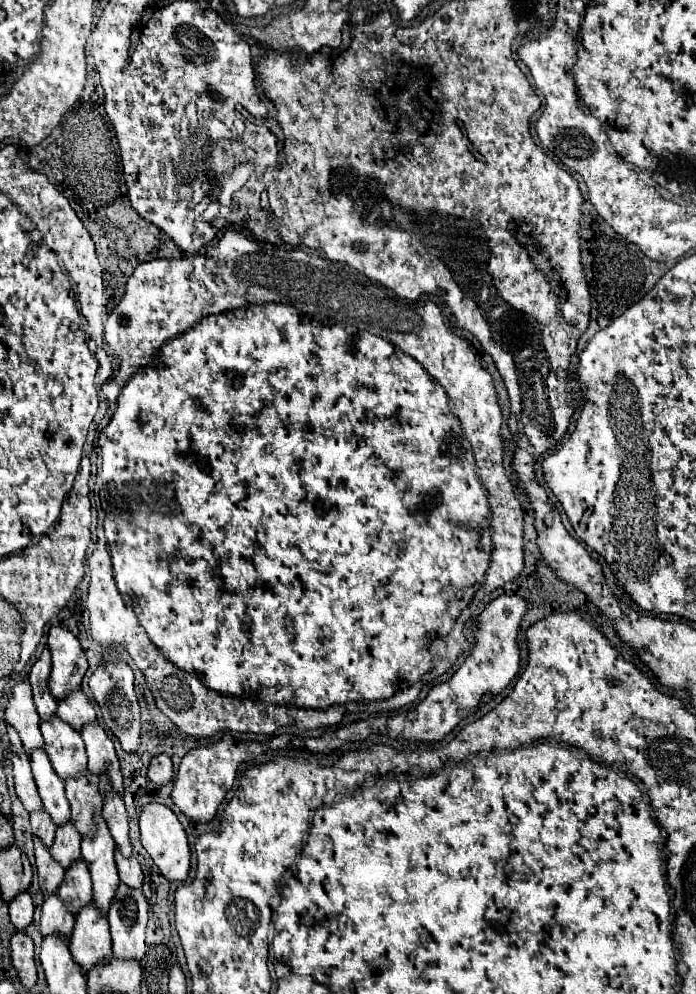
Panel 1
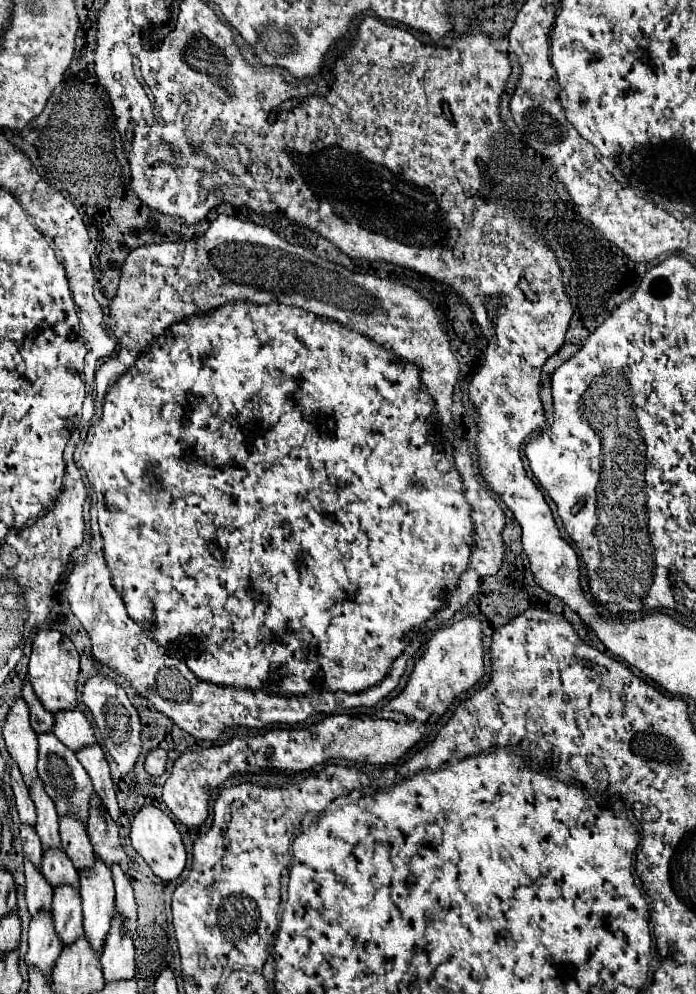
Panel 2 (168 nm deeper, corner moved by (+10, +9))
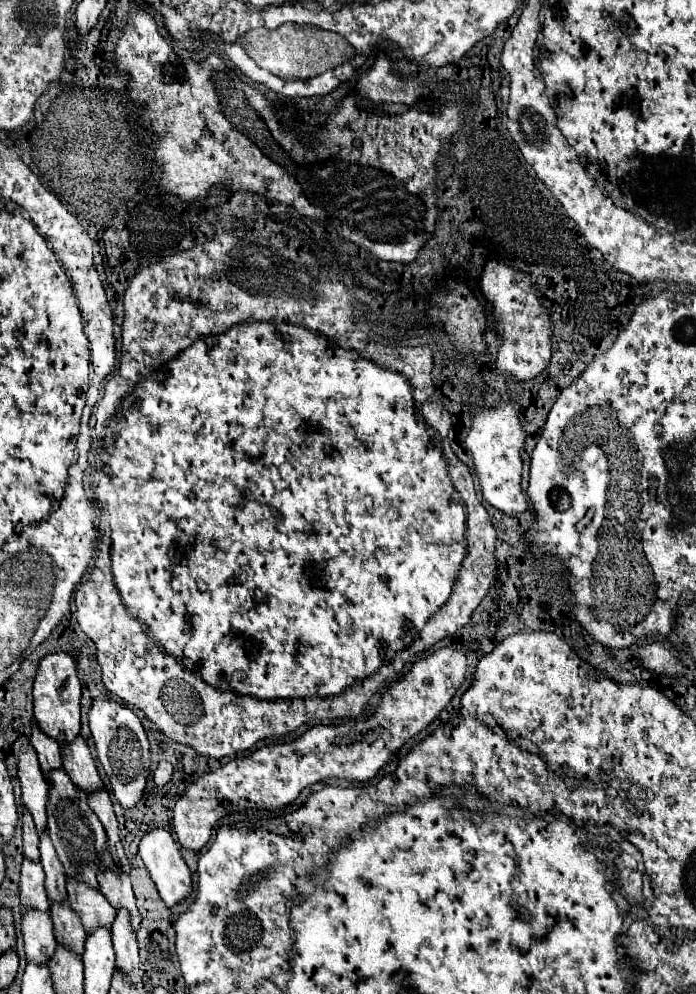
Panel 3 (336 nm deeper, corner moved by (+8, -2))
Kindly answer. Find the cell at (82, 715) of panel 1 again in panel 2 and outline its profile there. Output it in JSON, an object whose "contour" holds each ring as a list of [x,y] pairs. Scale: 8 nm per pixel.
{"contour":[[[79,709],[55,713],[53,733],[61,743],[65,743],[75,753],[83,747],[89,747],[89,745],[97,743],[87,717]]]}

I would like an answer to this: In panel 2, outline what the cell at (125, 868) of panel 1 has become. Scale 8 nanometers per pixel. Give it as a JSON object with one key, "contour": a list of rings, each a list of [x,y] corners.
{"contour":[[[113,865],[111,871],[113,871],[113,881],[115,881],[115,891],[117,891],[117,899],[115,899],[117,913],[123,915],[123,919],[125,919],[123,929],[133,935],[135,927],[137,927],[137,905],[135,905],[129,877],[121,871],[119,865]]]}

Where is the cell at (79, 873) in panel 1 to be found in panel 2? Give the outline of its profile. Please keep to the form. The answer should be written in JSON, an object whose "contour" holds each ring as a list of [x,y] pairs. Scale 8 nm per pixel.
{"contour":[[[61,885],[53,893],[53,921],[55,921],[55,931],[61,939],[61,943],[67,947],[83,937],[83,927],[81,927],[81,899],[79,893],[69,887]]]}

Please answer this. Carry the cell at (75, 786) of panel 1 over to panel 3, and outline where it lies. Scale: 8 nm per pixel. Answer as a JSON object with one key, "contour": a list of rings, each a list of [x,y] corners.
{"contour":[[[69,878],[67,892],[69,892],[69,904],[81,916],[81,922],[87,932],[97,926],[113,924],[117,910],[113,910],[113,906],[109,906],[107,898],[101,894],[99,888],[91,888],[89,884]]]}

